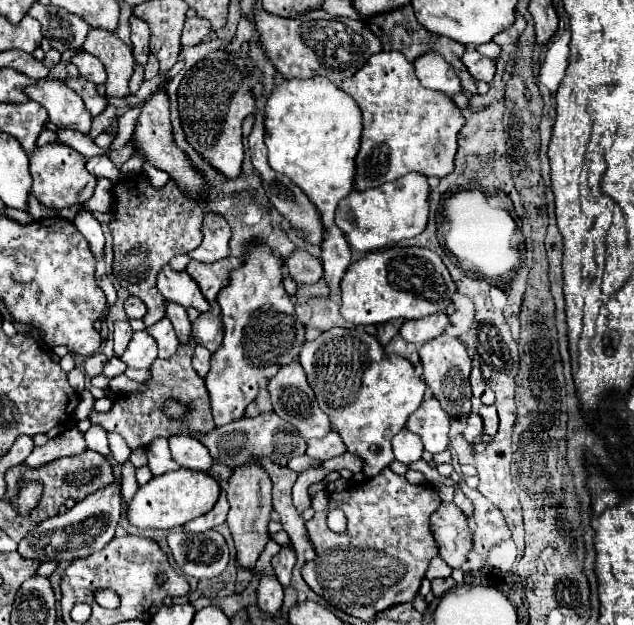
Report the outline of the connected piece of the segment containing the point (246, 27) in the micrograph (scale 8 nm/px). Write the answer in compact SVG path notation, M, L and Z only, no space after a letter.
M242 16L238 23L236 39L227 46L226 51L236 53L244 42L249 42L254 29L253 23Z

